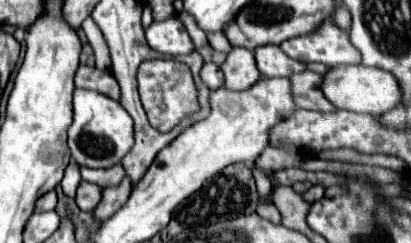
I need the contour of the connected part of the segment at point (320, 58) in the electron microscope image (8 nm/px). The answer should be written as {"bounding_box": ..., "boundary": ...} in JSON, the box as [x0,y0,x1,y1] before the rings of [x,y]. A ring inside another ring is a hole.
{"bounding_box":[281,22,361,68],"boundary":[[[335,22],[321,24],[317,32],[309,32],[309,36],[289,38],[281,44],[283,52],[299,62],[321,62],[327,68],[337,64],[359,64],[361,54],[353,48],[349,40],[349,32],[339,28]]]}

